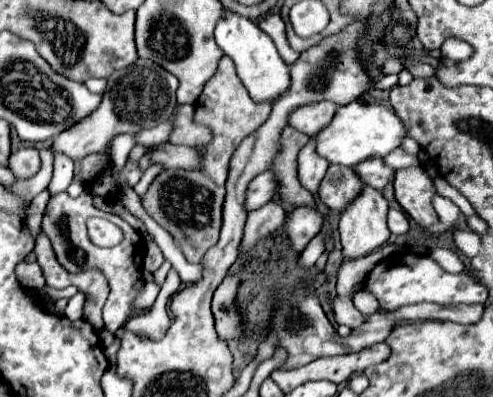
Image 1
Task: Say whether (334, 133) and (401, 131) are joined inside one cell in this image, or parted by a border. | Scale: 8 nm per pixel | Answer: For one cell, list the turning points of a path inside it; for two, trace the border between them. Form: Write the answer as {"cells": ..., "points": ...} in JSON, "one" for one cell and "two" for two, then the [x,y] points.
{"cells":"one","points":[[367,128]]}

